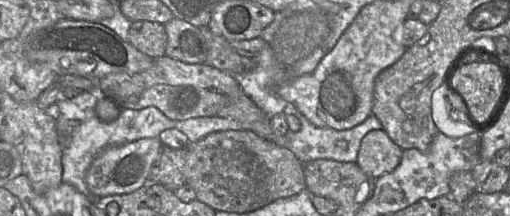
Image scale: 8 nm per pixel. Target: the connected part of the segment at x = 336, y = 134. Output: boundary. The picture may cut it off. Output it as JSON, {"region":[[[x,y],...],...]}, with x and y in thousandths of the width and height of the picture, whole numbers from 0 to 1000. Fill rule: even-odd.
{"region":[[[563,481],[559,495],[557,528],[578,532],[590,569],[590,593],[582,611],[573,611],[567,602],[565,616],[557,630],[561,634],[561,685],[569,690],[582,736],[594,759],[622,736],[647,736],[669,750],[698,755],[712,634],[729,602],[751,597],[747,565],[731,528],[724,532],[710,569],[702,574],[700,583],[678,602],[622,588],[578,495],[567,481]],[[665,648],[676,648],[682,662],[680,694],[663,685],[661,657]]]}

